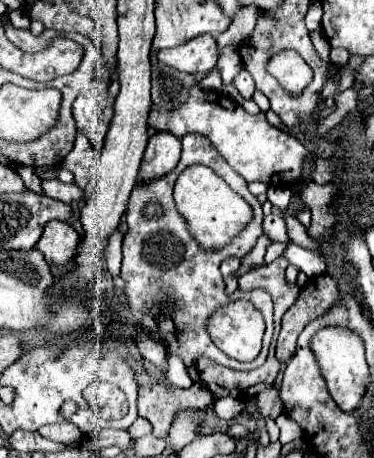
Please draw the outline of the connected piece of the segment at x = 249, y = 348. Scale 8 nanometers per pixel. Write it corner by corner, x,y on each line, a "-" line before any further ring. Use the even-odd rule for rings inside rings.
237,300
229,302
221,308
217,308
209,320
207,320
207,334
211,336
213,344
223,350
227,356
237,360
253,360
261,352
261,342
265,334
265,320
261,318
261,312
249,302
249,300

